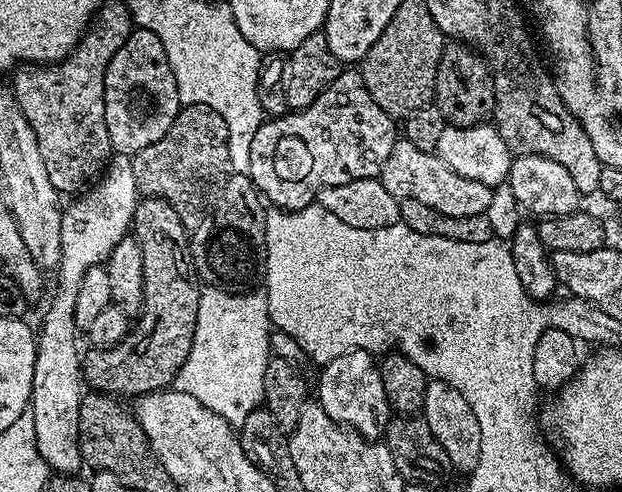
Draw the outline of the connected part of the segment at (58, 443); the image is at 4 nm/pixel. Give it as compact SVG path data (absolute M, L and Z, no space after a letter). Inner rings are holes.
M113 155L99 179L73 200L76 201L69 208L67 205L60 213L62 222L62 242L58 265L60 289L57 290L48 313L40 320L40 332L38 328L36 336L36 361L30 401L38 454L48 464L49 469L56 474L75 473L76 467L81 467L82 464L78 442L78 410L82 395L82 352L76 349L78 329L72 315L80 283L86 270L101 267L114 250L114 246L118 246L118 242L122 242L122 238L129 235L132 215L138 203L132 157Z

